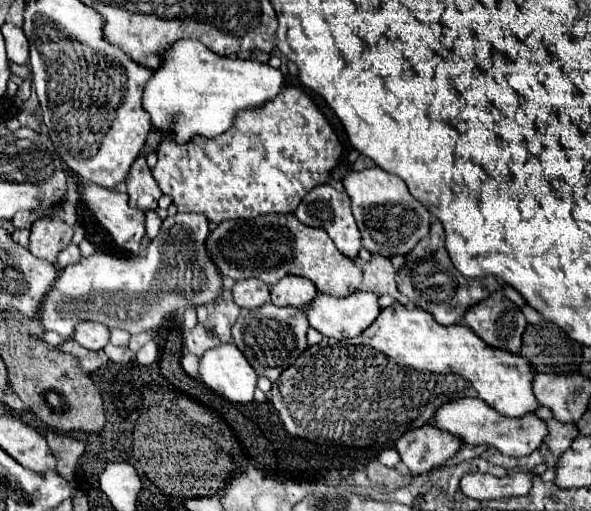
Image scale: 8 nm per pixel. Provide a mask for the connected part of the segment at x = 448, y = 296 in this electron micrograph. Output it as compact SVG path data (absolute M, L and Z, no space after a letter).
M438 219L432 221L430 233L406 255L406 263L398 271L396 283L402 295L406 295L416 307L432 313L434 319L446 327L460 323L468 307L490 297L494 291L502 287L496 277L482 277L482 279L470 279L470 289L468 289L468 279L452 265L448 257L448 251L444 247L444 229Z

